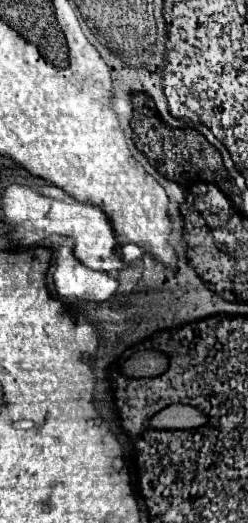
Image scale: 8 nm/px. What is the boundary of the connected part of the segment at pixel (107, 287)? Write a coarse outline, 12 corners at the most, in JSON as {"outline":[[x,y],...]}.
{"outline":[[71,240],[55,252],[51,278],[59,298],[103,302],[117,280],[83,266]]}

